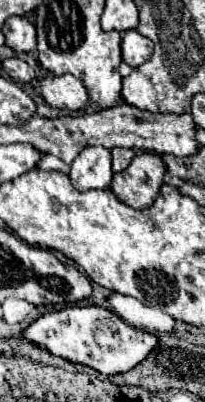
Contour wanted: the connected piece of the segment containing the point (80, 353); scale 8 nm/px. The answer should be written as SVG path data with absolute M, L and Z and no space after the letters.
M75 305L55 313L45 313L21 333L21 339L49 351L51 355L63 357L71 363L87 365L103 375L117 375L133 369L157 345L155 335L127 325L113 311L97 305L89 305L89 307Z

